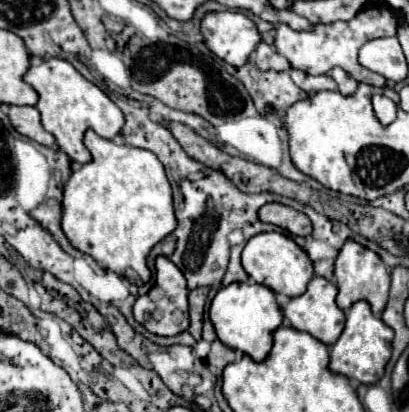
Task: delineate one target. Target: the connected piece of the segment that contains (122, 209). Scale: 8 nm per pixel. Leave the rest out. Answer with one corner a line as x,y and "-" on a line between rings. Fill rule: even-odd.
92,129
84,135
84,145
92,153
92,161
82,165
80,171
72,173
68,183
64,185
64,201
62,201
62,229
66,237
72,241
76,249
96,259
96,263
108,271
126,277
134,285
144,285
150,281
150,269
146,259
156,243
160,243
166,235
170,235
178,221
174,217
172,205
172,187
166,179
164,167
158,157
146,149
118,145
114,141
102,139

